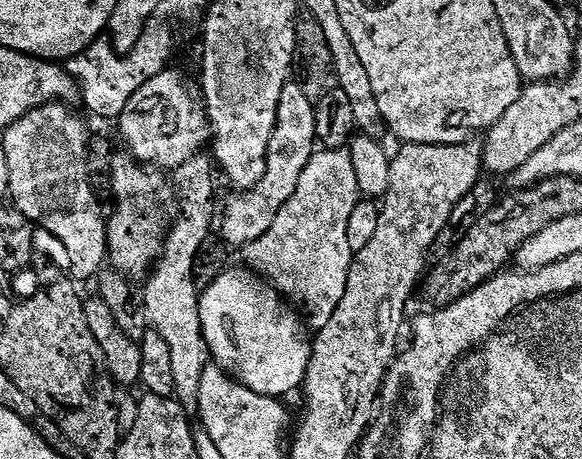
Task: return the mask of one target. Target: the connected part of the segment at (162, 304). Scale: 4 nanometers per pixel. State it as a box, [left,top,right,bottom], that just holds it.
[142,153,218,413]

